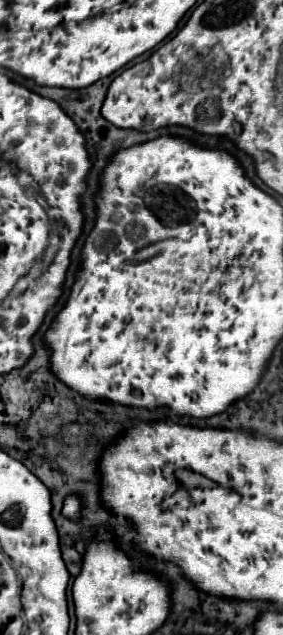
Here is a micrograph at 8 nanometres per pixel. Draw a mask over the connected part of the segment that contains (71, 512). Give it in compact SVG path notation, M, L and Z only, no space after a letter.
M70 495L70 497L66 497L66 501L64 501L64 509L62 509L62 513L68 517L68 519L78 519L78 513L80 513L80 499L76 497L76 495Z

